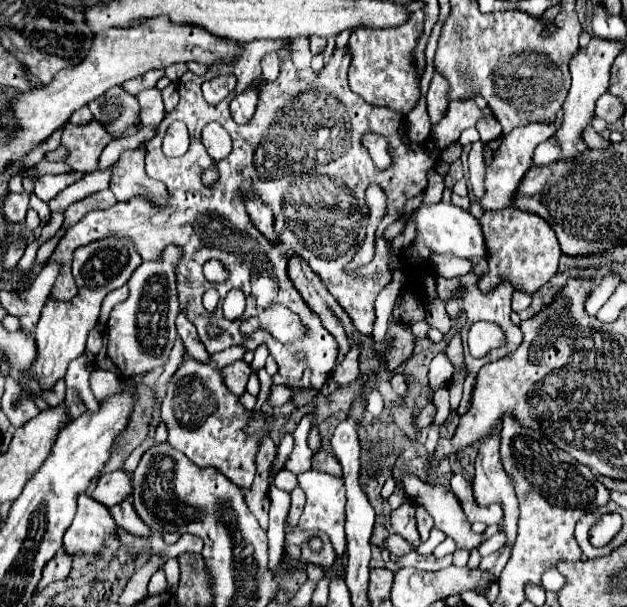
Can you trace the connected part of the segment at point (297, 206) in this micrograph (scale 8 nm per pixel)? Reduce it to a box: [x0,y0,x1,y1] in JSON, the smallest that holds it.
[50,38,490,389]

